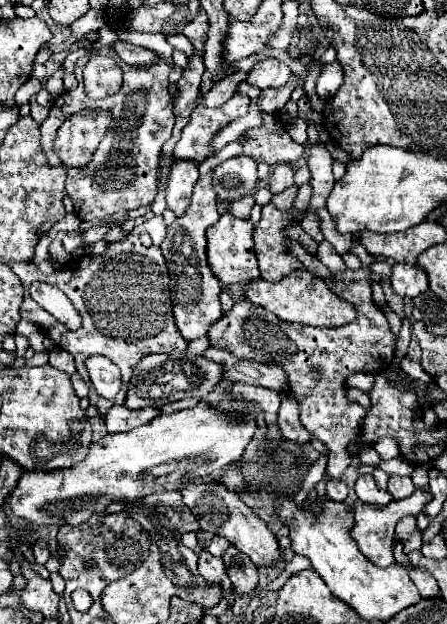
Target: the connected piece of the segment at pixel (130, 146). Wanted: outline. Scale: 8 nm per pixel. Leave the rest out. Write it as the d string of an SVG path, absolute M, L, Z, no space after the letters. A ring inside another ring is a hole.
M157 57L151 65L127 65L117 61L123 69L123 87L111 99L87 99L81 97L79 101L53 101L47 119L41 123L41 147L47 157L47 163L53 167L61 167L59 157L53 153L53 139L55 131L61 123L75 111L83 109L105 109L113 115L113 125L107 131L105 139L97 147L95 159L85 169L67 169L65 189L73 199L75 213L83 221L109 217L123 209L137 209L141 205L151 205L157 195L157 157L163 143L171 137L175 115L173 115L173 99L167 91L167 77L173 69L163 57Z

